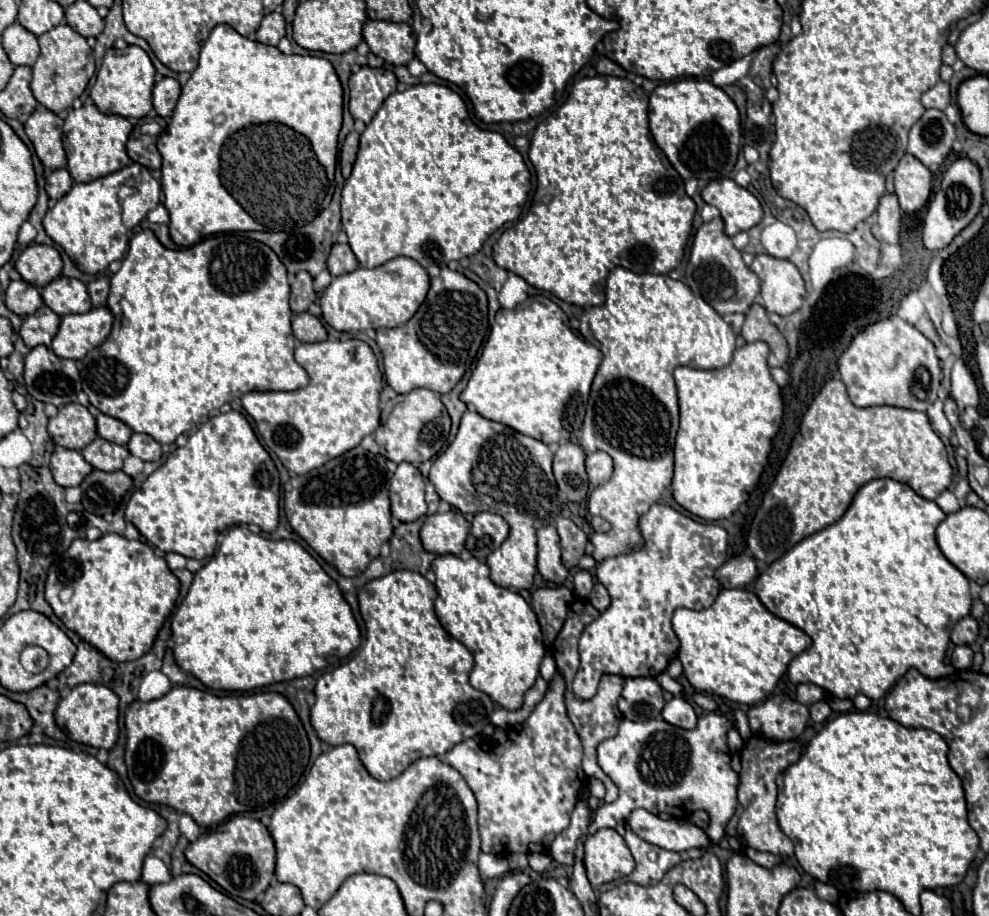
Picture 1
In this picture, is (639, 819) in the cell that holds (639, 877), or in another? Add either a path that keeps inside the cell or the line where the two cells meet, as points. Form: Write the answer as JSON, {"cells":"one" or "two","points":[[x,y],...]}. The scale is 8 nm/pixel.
{"cells":"two","points":[[624,831],[633,831],[635,835],[644,839],[647,843],[667,851],[681,852],[692,848],[702,850]]}

